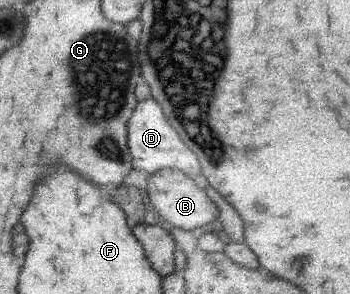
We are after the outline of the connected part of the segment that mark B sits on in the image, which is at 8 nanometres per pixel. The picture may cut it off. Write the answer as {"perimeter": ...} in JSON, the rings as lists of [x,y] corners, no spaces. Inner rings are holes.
{"perimeter":[[[171,168],[159,170],[151,174],[146,189],[149,193],[149,203],[154,209],[153,215],[161,217],[170,226],[198,232],[203,225],[212,224],[219,219],[219,208],[215,202],[209,199],[205,190],[197,187],[194,177],[188,176],[185,172]]]}

